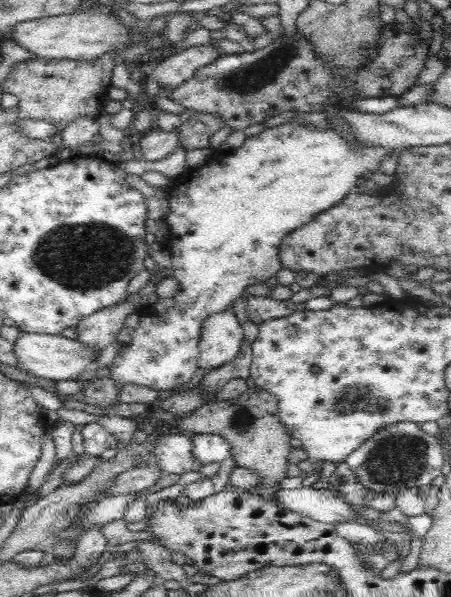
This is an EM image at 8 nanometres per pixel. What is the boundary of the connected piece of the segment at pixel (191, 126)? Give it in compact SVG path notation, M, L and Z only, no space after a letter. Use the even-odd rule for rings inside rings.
M193 113L179 129L178 142L186 150L209 148L213 135L225 126L225 122L218 115Z

